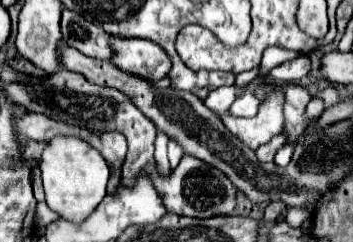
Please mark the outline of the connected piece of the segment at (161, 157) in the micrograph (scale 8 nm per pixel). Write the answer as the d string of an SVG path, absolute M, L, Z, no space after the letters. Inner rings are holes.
M159 131L157 141L155 141L155 171L161 177L169 177L171 173L171 167L167 161L167 143L169 143L169 137L163 131Z

